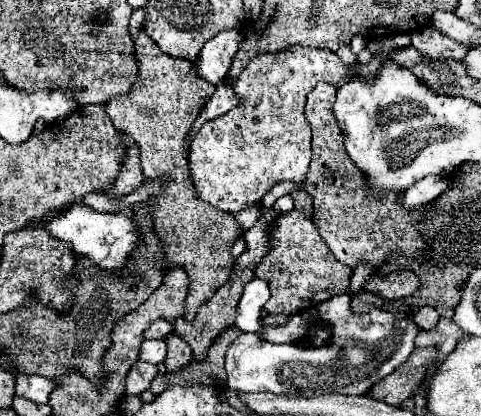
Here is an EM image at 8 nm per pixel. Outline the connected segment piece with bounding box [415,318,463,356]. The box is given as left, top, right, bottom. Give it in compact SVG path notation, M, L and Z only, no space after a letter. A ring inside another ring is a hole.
M441 318L435 330L431 330L431 332L419 330L419 334L415 338L415 344L417 344L417 348L437 346L441 356L447 356L447 354L451 354L457 348L461 338L463 338L463 330L453 320Z

